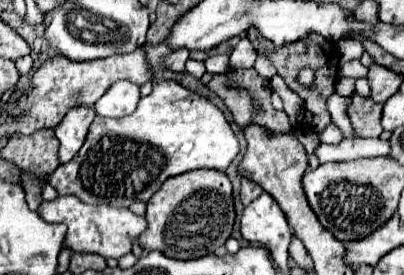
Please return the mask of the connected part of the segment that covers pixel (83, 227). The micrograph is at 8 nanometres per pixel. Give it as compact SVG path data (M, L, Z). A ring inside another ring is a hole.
M65 195L57 197L53 201L43 201L37 209L37 213L49 221L49 223L65 223L67 239L65 245L71 251L83 251L83 253L99 253L105 259L109 257L123 257L131 251L133 241L147 229L147 221L141 215L135 215L127 207L109 207L109 205L87 205L79 201L77 197Z

